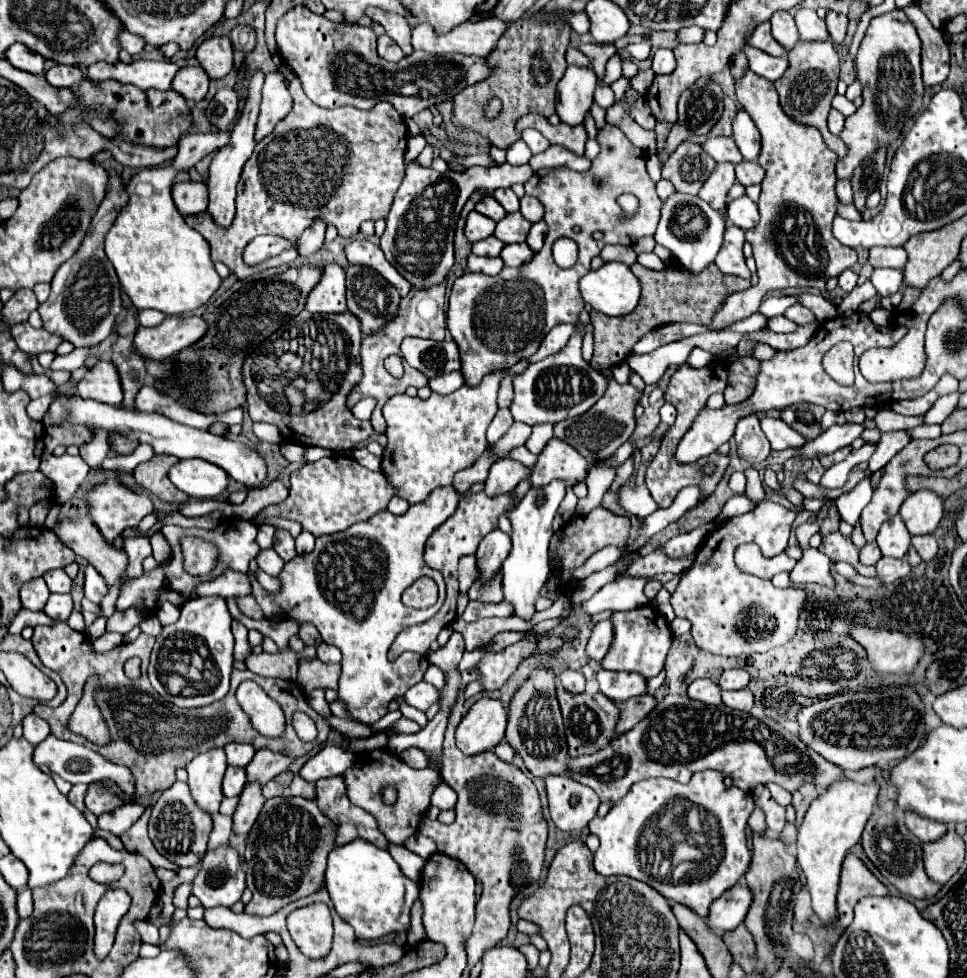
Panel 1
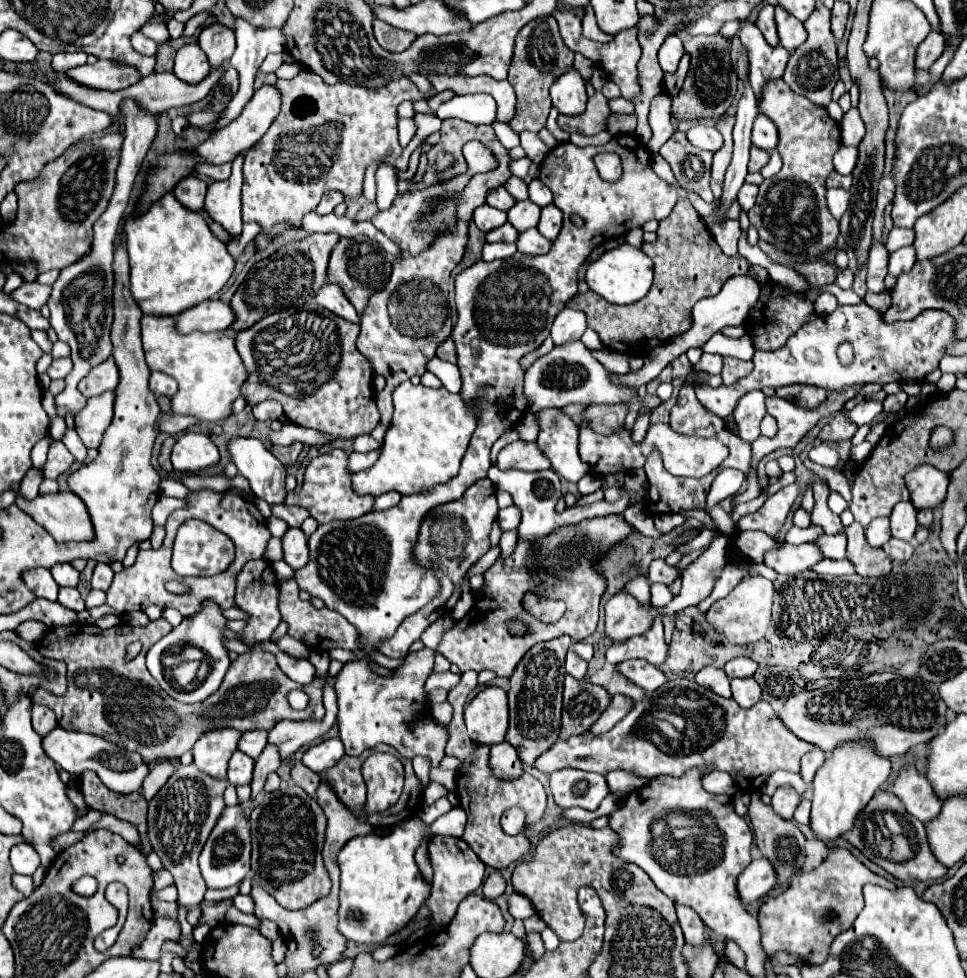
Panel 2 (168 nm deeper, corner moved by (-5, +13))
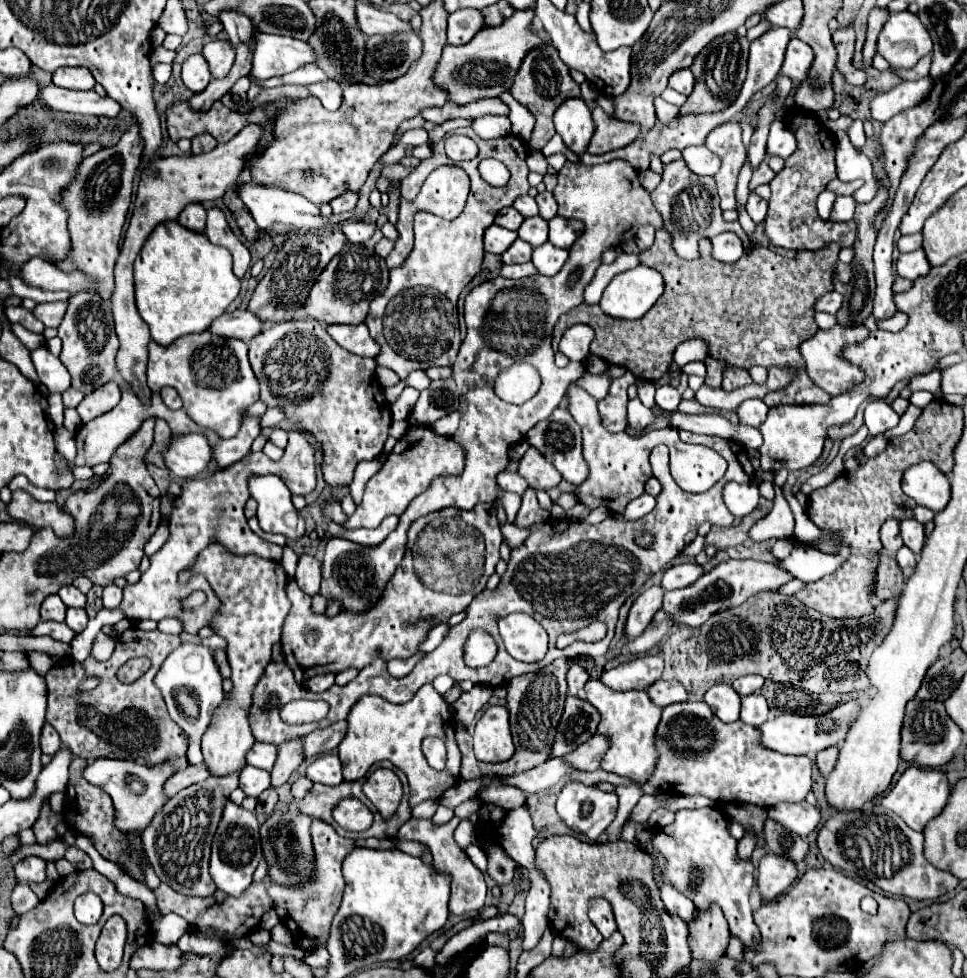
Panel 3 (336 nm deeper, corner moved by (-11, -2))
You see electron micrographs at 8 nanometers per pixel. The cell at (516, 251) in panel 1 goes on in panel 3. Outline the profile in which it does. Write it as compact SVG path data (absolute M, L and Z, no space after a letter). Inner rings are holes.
M551 242L533 248L533 256L531 256L531 262L543 276L555 276L565 264L565 260L567 260L567 250L555 248Z

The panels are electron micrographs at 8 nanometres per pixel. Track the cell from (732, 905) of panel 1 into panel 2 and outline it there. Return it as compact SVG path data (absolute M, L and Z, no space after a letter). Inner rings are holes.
M759 857L759 859L753 859L747 865L747 869L739 875L737 889L743 903L751 903L765 897L775 887L775 883L777 883L777 877L775 877L773 865L769 863L769 859Z

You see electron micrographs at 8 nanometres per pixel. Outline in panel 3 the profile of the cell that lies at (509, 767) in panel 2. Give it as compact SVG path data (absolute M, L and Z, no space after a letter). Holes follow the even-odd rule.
M497 778L493 782L489 782L491 786L487 788L481 788L479 792L479 798L483 802L491 802L503 810L513 810L517 806L523 806L525 804L525 792L523 790L517 790L513 786L503 786L501 782L497 782Z

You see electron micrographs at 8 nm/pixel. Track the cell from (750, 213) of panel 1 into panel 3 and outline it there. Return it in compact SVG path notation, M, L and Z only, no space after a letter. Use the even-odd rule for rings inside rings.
M751 194L749 202L747 202L747 214L751 216L751 220L755 224L761 224L767 216L767 202L763 198L759 198L757 194Z

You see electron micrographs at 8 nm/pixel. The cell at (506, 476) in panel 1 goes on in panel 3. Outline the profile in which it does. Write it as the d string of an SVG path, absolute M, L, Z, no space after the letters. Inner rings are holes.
M529 448L521 458L519 474L533 490L549 490L561 482L561 474L535 448Z

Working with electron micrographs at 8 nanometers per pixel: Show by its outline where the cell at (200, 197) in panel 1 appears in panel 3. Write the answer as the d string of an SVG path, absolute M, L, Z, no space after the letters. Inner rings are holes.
M193 202L193 204L187 204L183 208L183 212L179 214L179 224L183 224L185 228L189 230L195 230L195 232L203 232L205 230L205 220L207 220L207 212L205 208L199 204L199 202Z

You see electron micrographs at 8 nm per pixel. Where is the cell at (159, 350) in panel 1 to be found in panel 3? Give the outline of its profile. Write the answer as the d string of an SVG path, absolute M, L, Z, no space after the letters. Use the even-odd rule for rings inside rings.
M235 310L231 314L221 314L215 318L209 326L209 332L221 338L239 338L243 342L251 340L251 336L259 334L263 330L263 324L259 318L255 318L249 310Z

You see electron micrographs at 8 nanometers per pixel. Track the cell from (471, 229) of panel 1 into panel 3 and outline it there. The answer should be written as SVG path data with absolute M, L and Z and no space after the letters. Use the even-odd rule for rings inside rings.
M491 224L491 226L485 230L485 252L501 254L501 252L507 250L515 240L517 240L517 232L505 230L505 228L497 226L497 224Z

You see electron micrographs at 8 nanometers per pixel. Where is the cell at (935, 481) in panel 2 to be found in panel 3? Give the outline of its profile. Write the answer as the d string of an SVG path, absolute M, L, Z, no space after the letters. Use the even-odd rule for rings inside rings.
M919 462L911 466L905 472L901 486L909 498L933 512L941 512L951 498L949 478L931 462Z

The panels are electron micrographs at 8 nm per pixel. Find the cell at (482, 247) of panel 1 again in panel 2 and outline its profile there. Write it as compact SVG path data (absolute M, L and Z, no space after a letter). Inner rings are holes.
M505 223L505 225L497 227L497 229L493 229L491 233L487 233L487 241L489 243L501 243L501 241L515 243L517 237L519 237L519 231L513 229L513 225L509 225L509 223Z

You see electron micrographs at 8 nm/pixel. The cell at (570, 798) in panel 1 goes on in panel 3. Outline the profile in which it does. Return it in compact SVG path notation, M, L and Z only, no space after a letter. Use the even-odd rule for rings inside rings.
M567 782L557 796L557 812L575 834L583 834L595 842L617 814L617 794L603 792L595 786L585 786L581 782Z

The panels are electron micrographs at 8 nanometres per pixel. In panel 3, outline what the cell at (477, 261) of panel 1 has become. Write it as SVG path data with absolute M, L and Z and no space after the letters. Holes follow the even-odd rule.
M525 262L525 264L503 264L499 274L503 278L523 278L523 276L531 276L535 274L535 266L531 262Z

